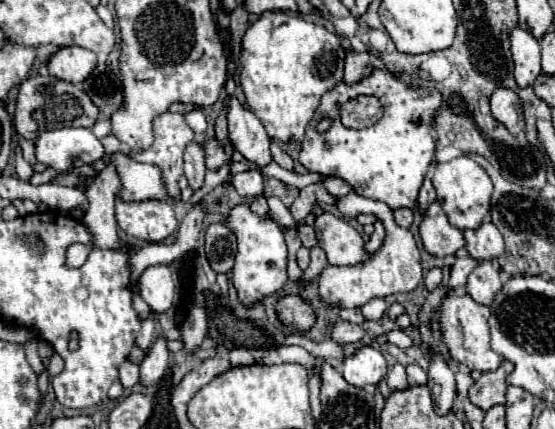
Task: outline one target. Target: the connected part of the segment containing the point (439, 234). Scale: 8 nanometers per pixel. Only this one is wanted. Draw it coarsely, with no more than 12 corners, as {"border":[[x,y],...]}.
{"border":[[440,202],[428,206],[420,238],[436,258],[464,248],[464,234],[448,222]]}

